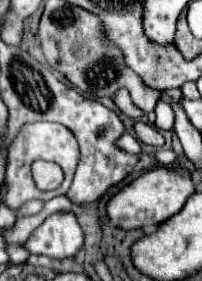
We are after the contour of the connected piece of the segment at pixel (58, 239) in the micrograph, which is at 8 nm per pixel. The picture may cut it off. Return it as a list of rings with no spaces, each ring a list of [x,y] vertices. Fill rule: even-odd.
[[[73,212],[49,216],[27,240],[31,254],[43,254],[55,260],[73,258],[83,246],[83,230]]]

